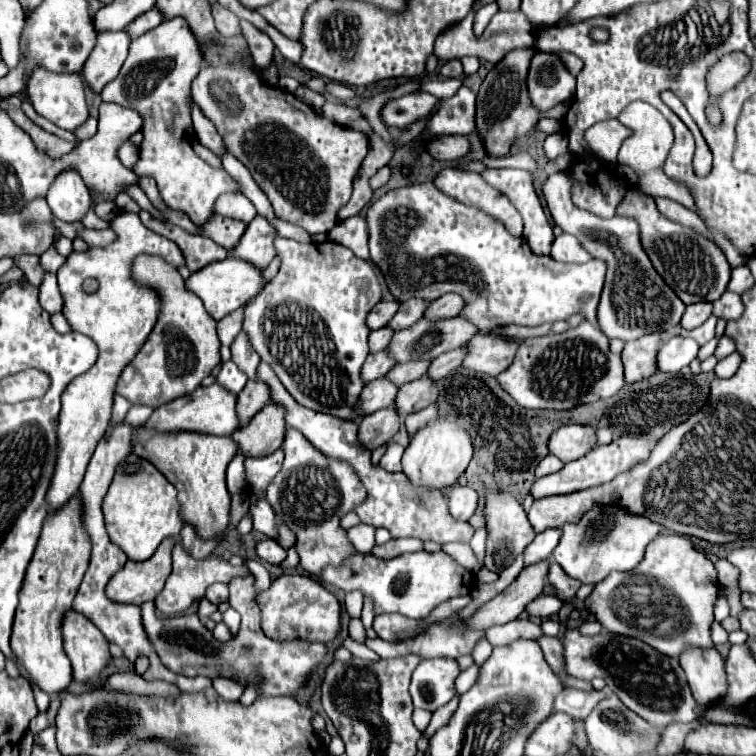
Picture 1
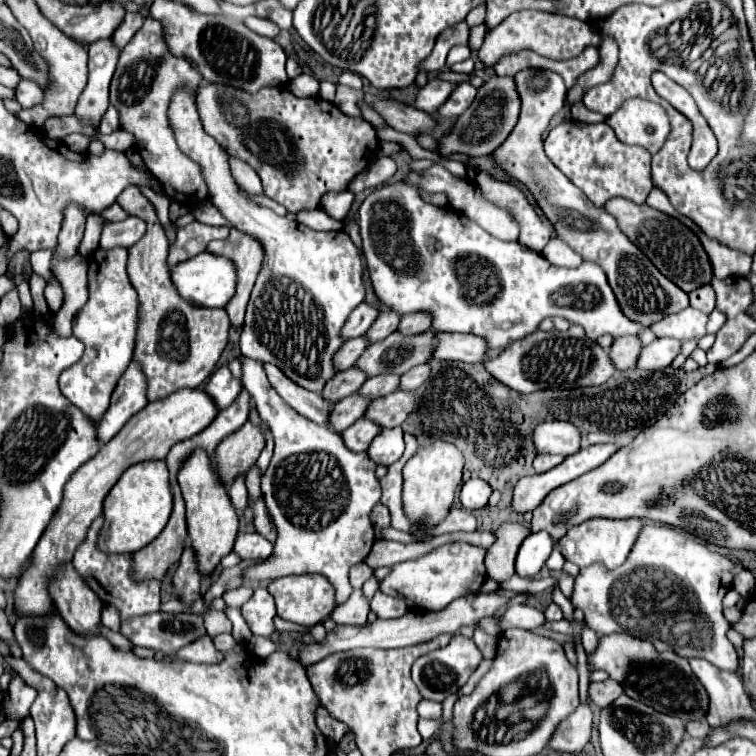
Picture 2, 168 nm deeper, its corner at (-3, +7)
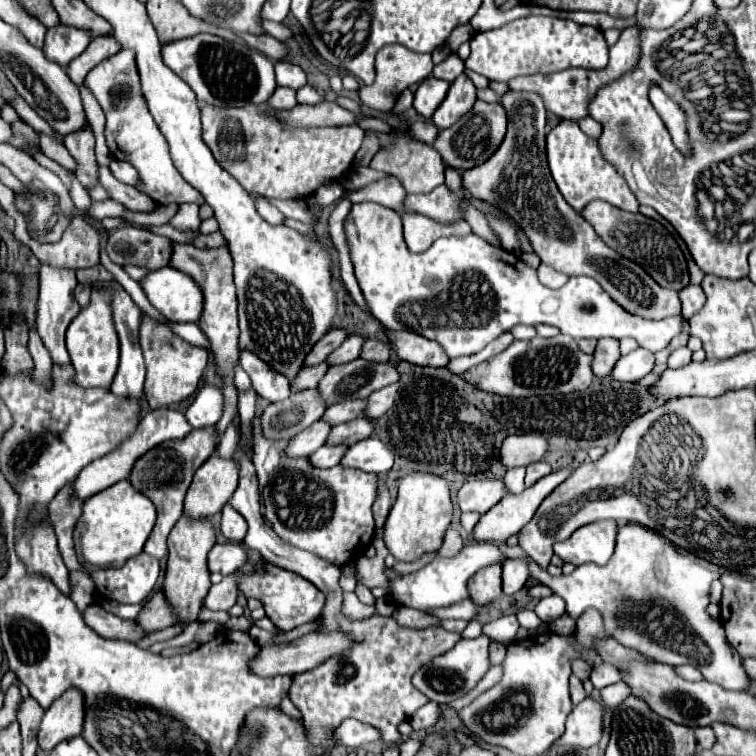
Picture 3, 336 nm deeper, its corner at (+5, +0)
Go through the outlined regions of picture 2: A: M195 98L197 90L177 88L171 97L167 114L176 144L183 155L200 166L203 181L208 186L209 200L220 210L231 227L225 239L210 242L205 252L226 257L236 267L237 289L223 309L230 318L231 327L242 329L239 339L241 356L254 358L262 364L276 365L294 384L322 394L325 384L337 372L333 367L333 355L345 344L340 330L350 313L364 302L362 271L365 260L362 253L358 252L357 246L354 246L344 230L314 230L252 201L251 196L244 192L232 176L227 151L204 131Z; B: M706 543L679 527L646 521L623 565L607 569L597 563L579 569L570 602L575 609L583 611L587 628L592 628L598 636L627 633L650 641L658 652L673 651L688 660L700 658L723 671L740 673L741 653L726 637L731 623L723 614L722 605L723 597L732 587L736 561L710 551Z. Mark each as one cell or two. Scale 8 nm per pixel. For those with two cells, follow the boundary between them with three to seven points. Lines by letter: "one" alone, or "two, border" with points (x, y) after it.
A: two, border (231, 228), (249, 233), (263, 250), (241, 328)
B: one

